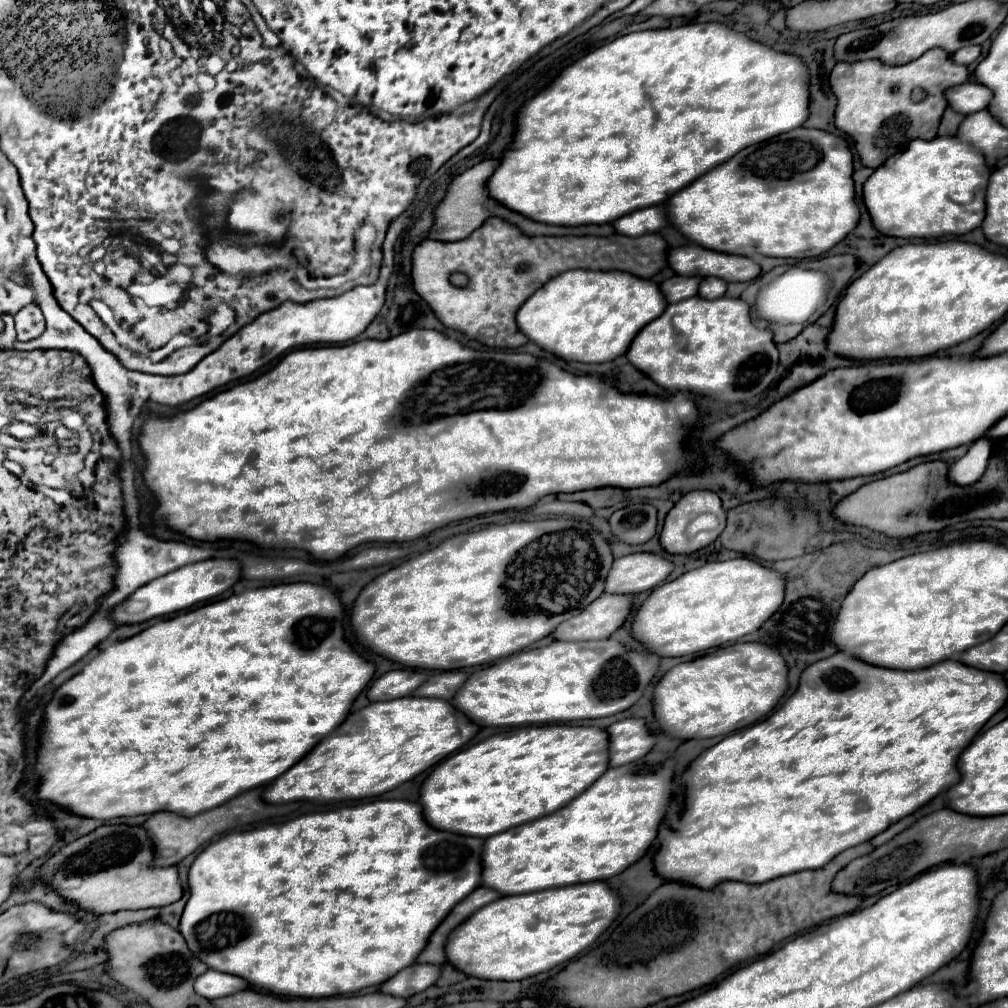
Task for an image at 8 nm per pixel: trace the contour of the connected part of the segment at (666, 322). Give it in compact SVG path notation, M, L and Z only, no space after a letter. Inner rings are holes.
M693 296L669 304L657 320L633 338L627 358L665 390L711 396L727 404L751 400L765 392L779 366L773 334L751 324L749 306L741 298L705 300Z

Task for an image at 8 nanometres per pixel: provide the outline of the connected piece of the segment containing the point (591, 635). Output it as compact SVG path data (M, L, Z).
M601 594L585 612L573 616L573 620L565 620L551 634L553 640L601 640L609 638L627 618L631 600L635 596L617 596L617 594Z

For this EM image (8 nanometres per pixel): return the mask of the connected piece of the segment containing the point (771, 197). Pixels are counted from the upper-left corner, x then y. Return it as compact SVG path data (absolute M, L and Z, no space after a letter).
M795 128L789 130L785 134L779 134L775 138L769 138L765 142L753 144L743 148L741 152L737 152L731 160L727 160L725 164L709 170L705 176L697 178L693 184L689 184L687 188L683 188L681 192L673 194L667 202L665 202L665 210L669 212L669 222L693 244L709 248L709 250L717 250L717 252L725 252L725 254L737 254L737 256L773 256L773 258L815 258L821 256L823 252L831 250L835 244L839 244L859 222L859 212L857 206L853 202L855 196L855 188L853 188L853 156L847 148L847 142L839 136L833 136L829 132L823 130L809 130L809 128Z

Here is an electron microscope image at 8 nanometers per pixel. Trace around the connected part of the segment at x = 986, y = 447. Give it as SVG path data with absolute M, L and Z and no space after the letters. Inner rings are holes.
M989 438L975 440L969 452L949 466L949 480L953 480L953 484L973 484L973 480L981 480L991 458L991 450L993 442Z

